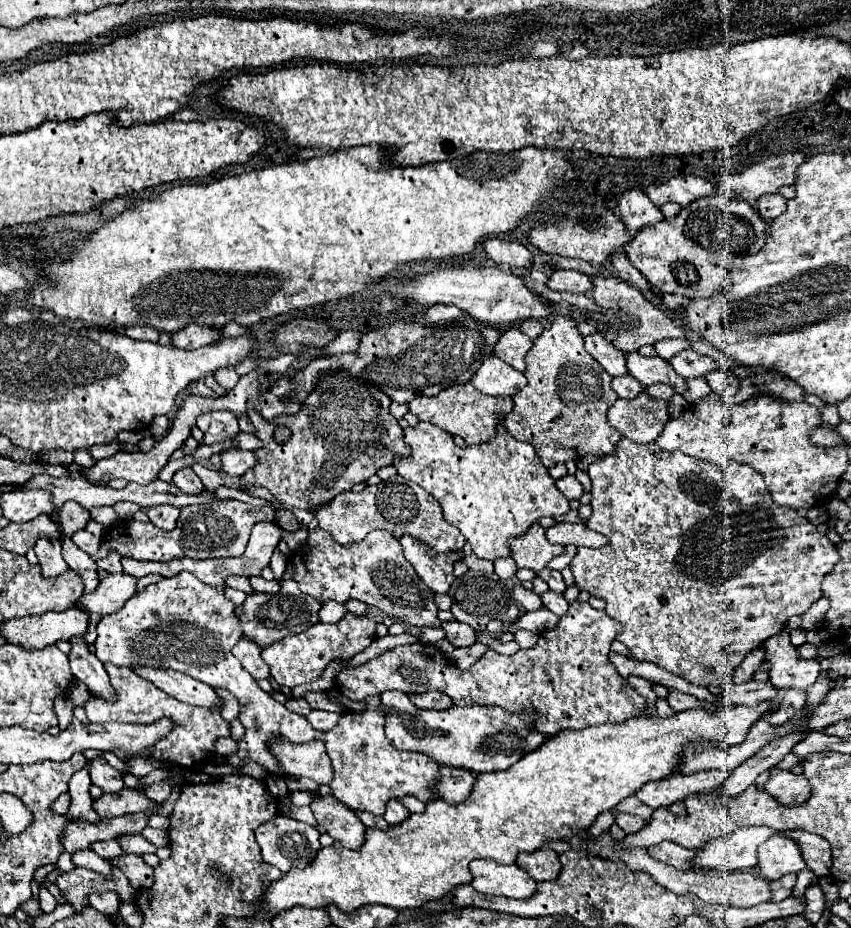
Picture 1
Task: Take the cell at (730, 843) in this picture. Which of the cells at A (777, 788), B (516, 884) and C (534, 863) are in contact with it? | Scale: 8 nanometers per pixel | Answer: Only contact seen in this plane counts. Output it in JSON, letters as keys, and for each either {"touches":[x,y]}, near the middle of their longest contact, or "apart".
{"A":"apart","B":"apart","C":"apart"}

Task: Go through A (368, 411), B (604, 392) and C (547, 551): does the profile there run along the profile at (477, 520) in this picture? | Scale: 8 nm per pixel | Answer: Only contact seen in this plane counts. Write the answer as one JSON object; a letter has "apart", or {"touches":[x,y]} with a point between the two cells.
{"A":{"touches":[409,449]},"B":{"touches":[526,442]},"C":{"touches":[517,536]}}

